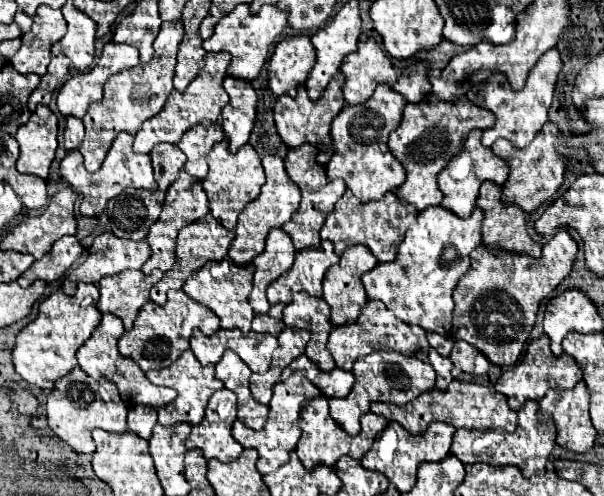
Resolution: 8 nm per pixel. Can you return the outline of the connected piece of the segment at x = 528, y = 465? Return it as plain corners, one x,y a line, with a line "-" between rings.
526,402
522,410
518,412
518,426
512,434
506,430
466,430
458,428
454,432
452,448
450,452
456,454
464,464
476,464
486,462
494,466
520,466
524,470
524,476
544,474
546,462
550,460
552,448
556,446
556,426
554,420
540,420
540,404
538,402

